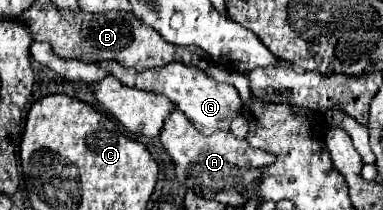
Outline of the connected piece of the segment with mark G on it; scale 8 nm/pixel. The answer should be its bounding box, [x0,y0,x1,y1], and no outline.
[102,62,242,134]

